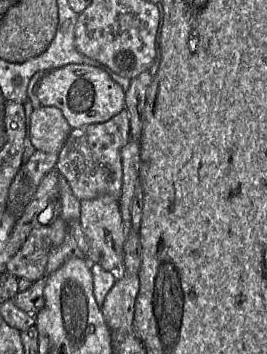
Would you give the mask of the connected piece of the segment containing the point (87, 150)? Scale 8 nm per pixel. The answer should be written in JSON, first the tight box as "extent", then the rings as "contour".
{"extent":[56,108,130,201],"contour":[[[125,108],[106,122],[72,129],[58,153],[56,169],[67,180],[79,201],[105,195],[119,199],[123,177],[121,150],[129,139],[130,120]]]}

